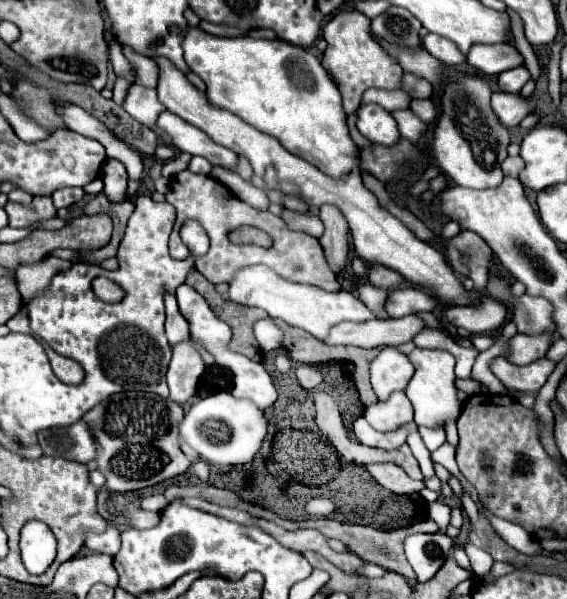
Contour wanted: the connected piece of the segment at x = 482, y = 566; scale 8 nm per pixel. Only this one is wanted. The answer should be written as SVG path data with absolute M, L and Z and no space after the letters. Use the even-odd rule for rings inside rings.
M469 542L469 544L465 546L465 552L467 552L469 560L471 560L471 566L473 566L473 570L475 570L475 576L485 576L485 574L491 570L493 558L491 558L485 550L481 550L481 548L477 548L477 546L473 546L473 544Z

